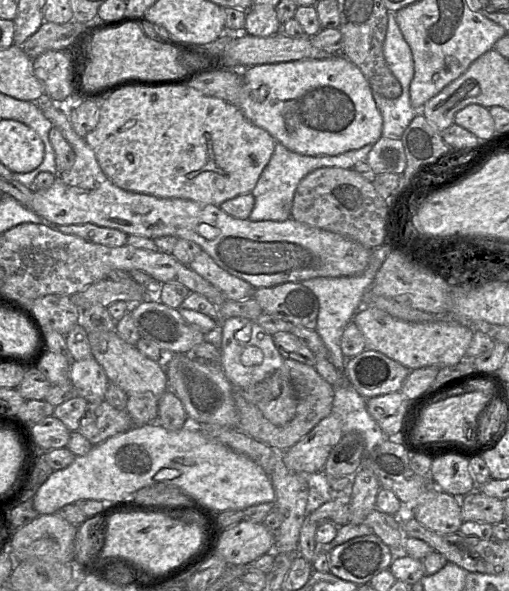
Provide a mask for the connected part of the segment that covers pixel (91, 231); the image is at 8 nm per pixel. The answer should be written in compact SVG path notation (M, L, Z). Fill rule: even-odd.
M92 223L58 225L57 230L108 247L124 246L128 237L126 233L118 229L101 227Z

